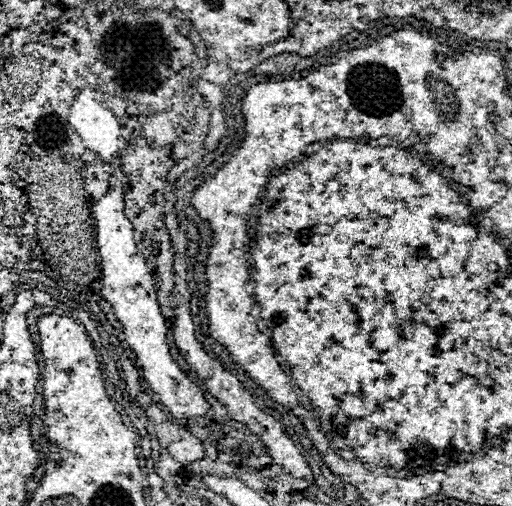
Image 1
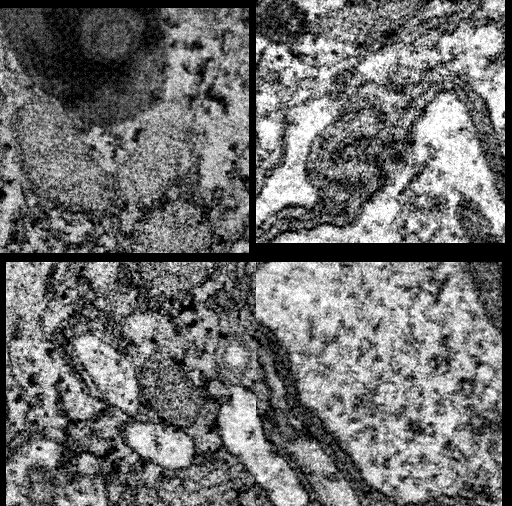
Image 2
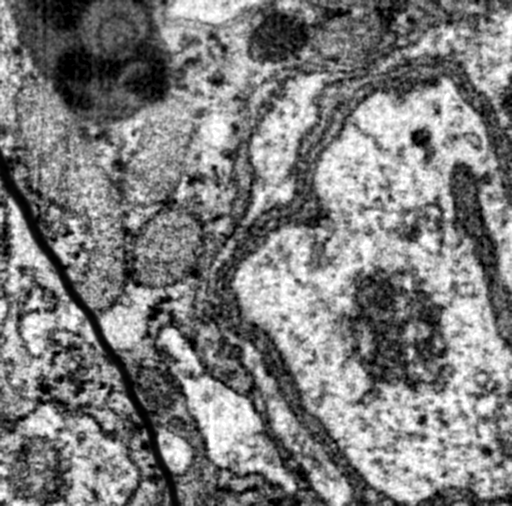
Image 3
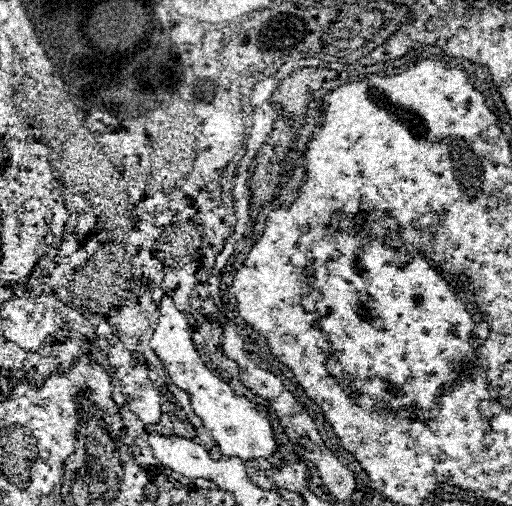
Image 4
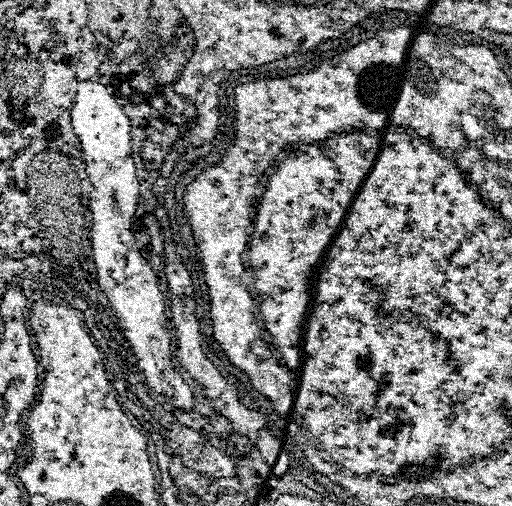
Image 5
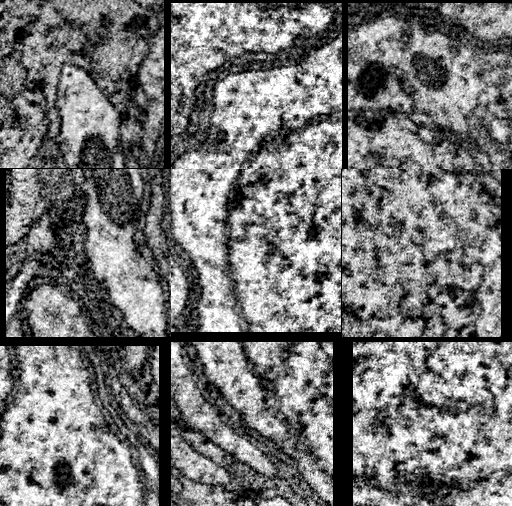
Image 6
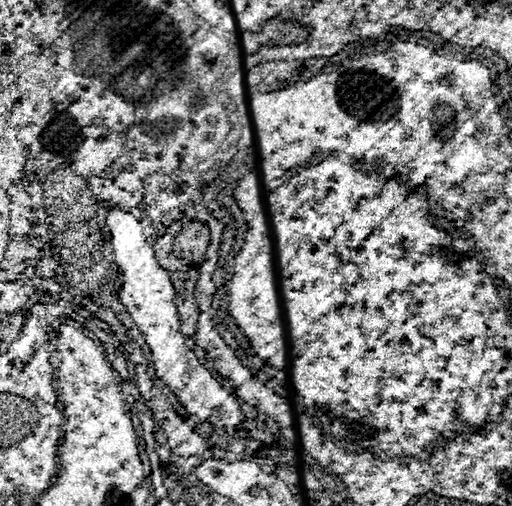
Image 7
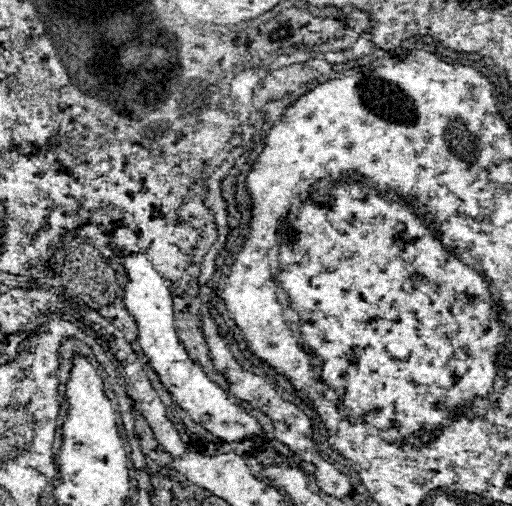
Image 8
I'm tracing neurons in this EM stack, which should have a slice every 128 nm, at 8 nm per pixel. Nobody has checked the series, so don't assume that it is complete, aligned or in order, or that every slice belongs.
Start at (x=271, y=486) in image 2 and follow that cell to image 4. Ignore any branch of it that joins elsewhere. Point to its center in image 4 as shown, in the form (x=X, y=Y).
(x=241, y=429)

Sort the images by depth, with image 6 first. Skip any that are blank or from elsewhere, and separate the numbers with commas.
6, 5, 1, 7, 8, 4, 3, 2

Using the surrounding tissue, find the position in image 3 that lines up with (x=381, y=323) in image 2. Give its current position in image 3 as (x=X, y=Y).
(x=386, y=317)

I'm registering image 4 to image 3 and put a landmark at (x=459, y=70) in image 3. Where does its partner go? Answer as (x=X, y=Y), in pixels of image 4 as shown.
(x=462, y=68)

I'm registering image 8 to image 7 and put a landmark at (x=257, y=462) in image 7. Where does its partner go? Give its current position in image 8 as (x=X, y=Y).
(x=244, y=464)

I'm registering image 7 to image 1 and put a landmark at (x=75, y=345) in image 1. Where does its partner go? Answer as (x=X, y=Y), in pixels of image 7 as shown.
(x=82, y=344)

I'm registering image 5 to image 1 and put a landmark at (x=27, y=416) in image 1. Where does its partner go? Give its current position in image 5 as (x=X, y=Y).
(x=32, y=418)

